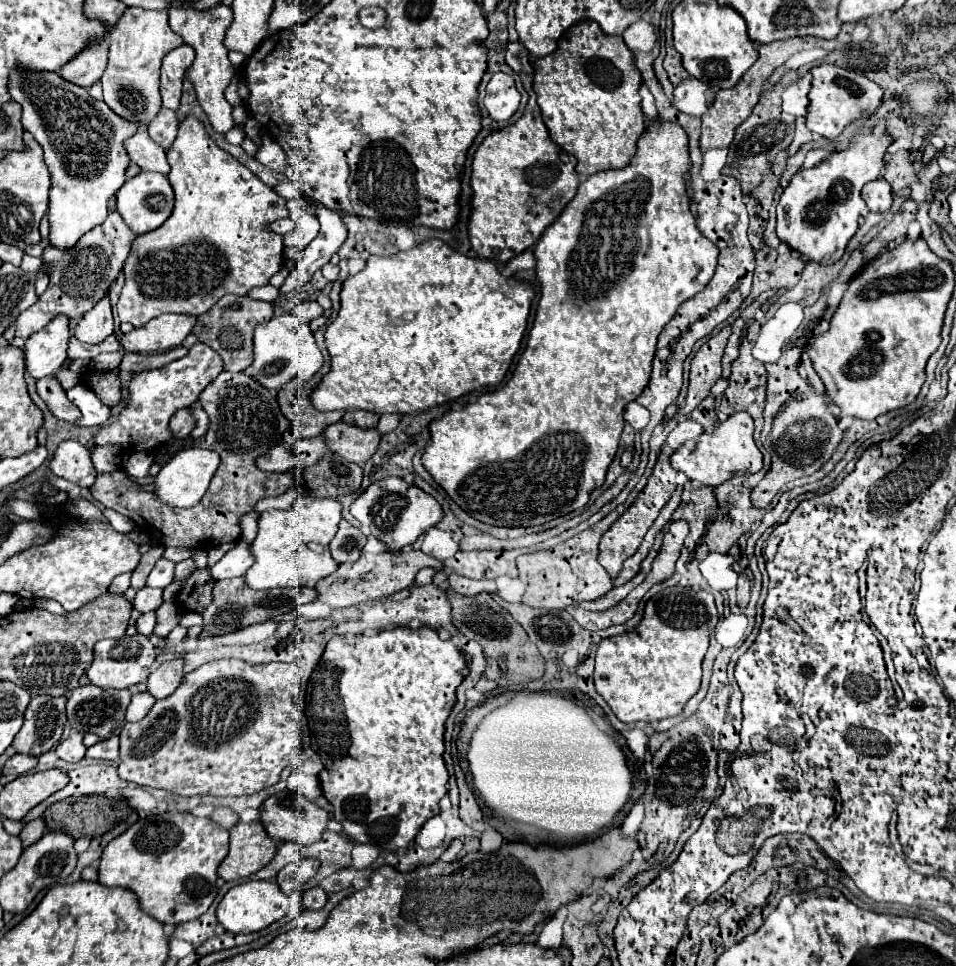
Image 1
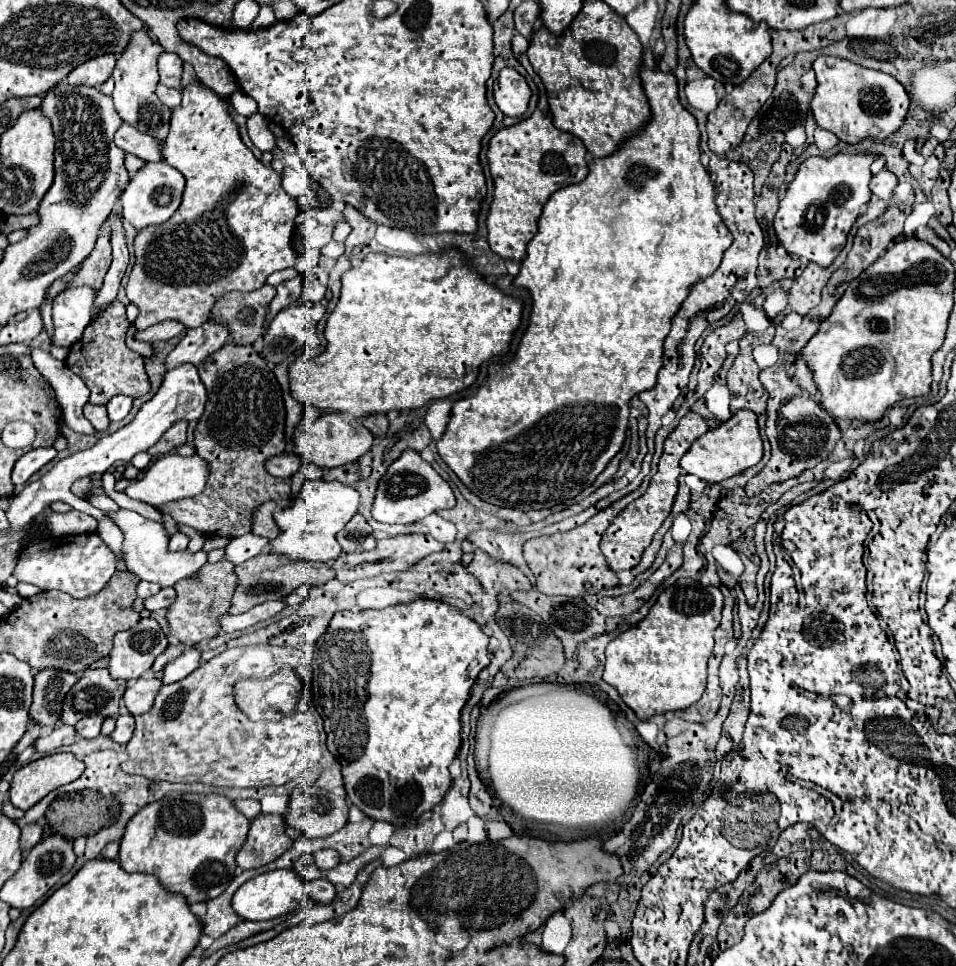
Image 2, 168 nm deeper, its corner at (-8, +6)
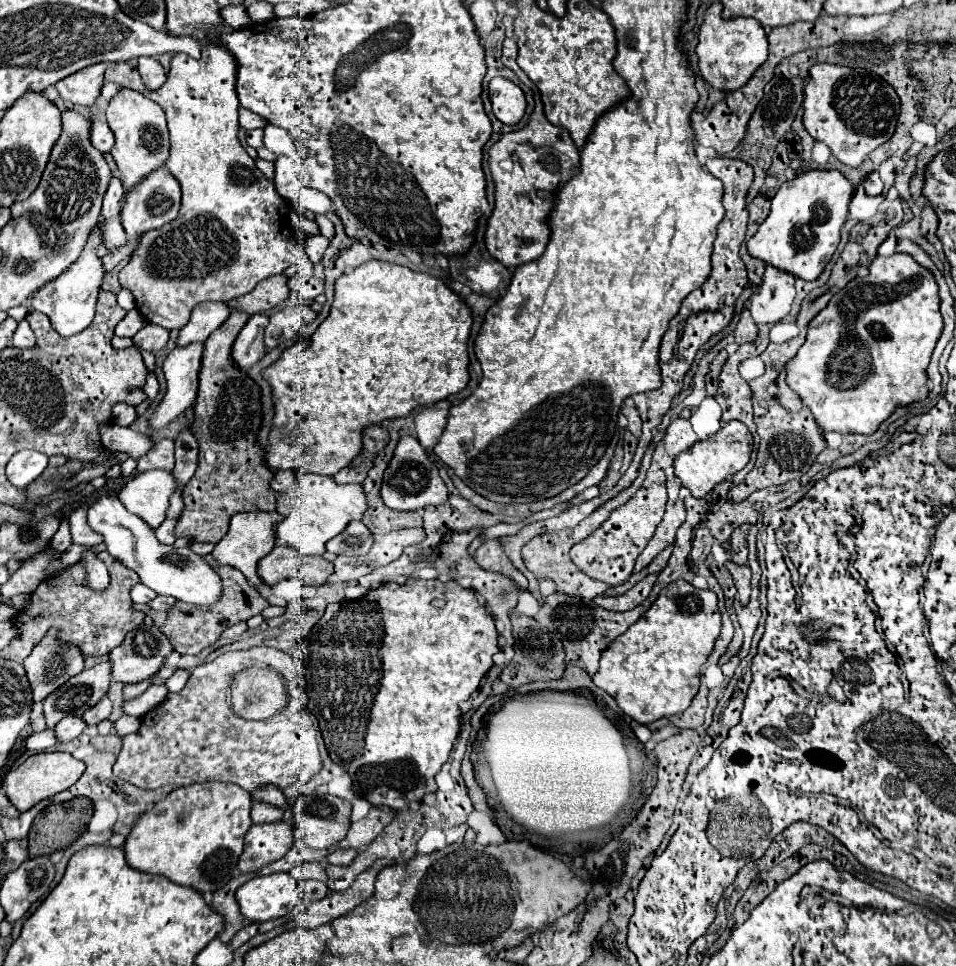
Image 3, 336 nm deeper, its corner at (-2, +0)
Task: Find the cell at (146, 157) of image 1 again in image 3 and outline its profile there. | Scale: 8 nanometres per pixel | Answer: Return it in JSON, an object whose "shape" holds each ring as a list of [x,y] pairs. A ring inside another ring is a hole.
{"shape":[[[93,119],[93,129],[91,129],[91,143],[103,151],[103,153],[109,153],[111,151],[111,145],[115,143],[115,137],[107,125],[107,121],[101,121],[101,119]]]}

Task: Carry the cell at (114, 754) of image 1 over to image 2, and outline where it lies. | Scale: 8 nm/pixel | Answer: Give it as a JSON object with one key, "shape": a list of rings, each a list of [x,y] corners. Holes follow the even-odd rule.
{"shape":[[[119,715],[117,717],[117,727],[115,727],[115,731],[111,733],[111,737],[117,741],[117,743],[121,743],[121,745],[125,745],[129,739],[131,739],[131,735],[133,735],[133,729],[135,729],[135,719],[133,719],[133,715]]]}

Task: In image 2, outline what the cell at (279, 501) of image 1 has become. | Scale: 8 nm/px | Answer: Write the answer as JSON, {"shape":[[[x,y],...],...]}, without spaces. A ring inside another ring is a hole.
{"shape":[[[281,501],[281,503],[265,503],[265,505],[259,505],[255,511],[253,511],[253,521],[251,521],[251,533],[253,535],[261,535],[265,539],[275,539],[279,535],[280,531],[273,521],[273,509],[275,507],[287,507],[289,501]]]}

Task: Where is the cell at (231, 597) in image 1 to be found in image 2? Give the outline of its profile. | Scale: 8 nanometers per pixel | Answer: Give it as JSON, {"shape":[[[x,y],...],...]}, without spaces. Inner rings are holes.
{"shape":[[[261,553],[255,559],[249,559],[241,565],[235,567],[235,573],[239,577],[235,595],[233,595],[233,605],[229,609],[231,615],[237,613],[245,613],[251,607],[263,603],[263,601],[271,601],[271,599],[281,599],[289,593],[293,593],[293,589],[297,589],[299,585],[323,585],[327,581],[331,581],[335,577],[333,569],[327,563],[317,563],[317,561],[291,561],[285,555],[275,555],[275,553]]]}

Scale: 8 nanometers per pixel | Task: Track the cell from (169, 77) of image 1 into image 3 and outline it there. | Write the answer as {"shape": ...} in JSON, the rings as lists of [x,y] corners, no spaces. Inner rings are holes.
{"shape":[[[139,57],[137,59],[137,69],[141,73],[143,83],[151,89],[159,89],[167,81],[167,73],[165,73],[163,65],[153,57]]]}

